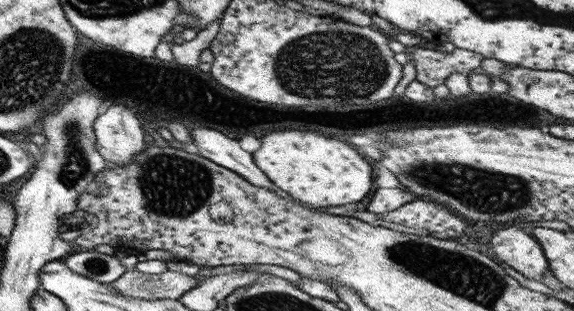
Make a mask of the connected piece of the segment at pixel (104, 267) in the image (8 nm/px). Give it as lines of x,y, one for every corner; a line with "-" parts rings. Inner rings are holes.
94,249
88,252
69,253
62,262
72,272
86,278
90,277
102,284
116,280
126,270
114,254
102,254

